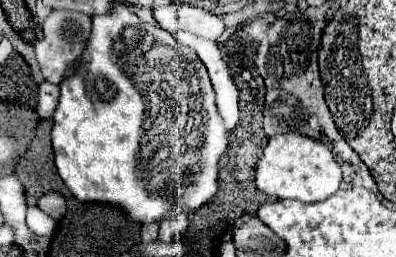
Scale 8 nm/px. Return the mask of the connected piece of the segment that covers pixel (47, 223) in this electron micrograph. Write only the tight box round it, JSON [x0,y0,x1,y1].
[26,206,58,237]

